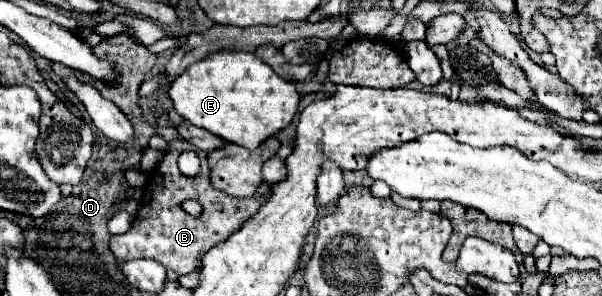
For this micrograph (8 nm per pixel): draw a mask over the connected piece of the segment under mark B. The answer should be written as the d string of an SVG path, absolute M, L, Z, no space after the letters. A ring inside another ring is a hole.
M175 139L169 143L169 151L165 153L163 161L149 173L139 213L135 215L131 229L125 235L111 235L111 251L117 259L153 259L159 261L165 269L175 271L177 275L187 275L199 269L199 259L207 249L215 243L225 241L231 231L237 229L245 219L252 217L252 207L264 203L264 195L259 199L247 197L227 197L227 193L215 189L211 185L211 171L207 167L207 153L189 145L183 139ZM181 151L195 151L201 159L201 171L195 177L185 177L177 167L177 157ZM197 197L203 205L203 213L199 217L191 217L181 209L183 199Z

